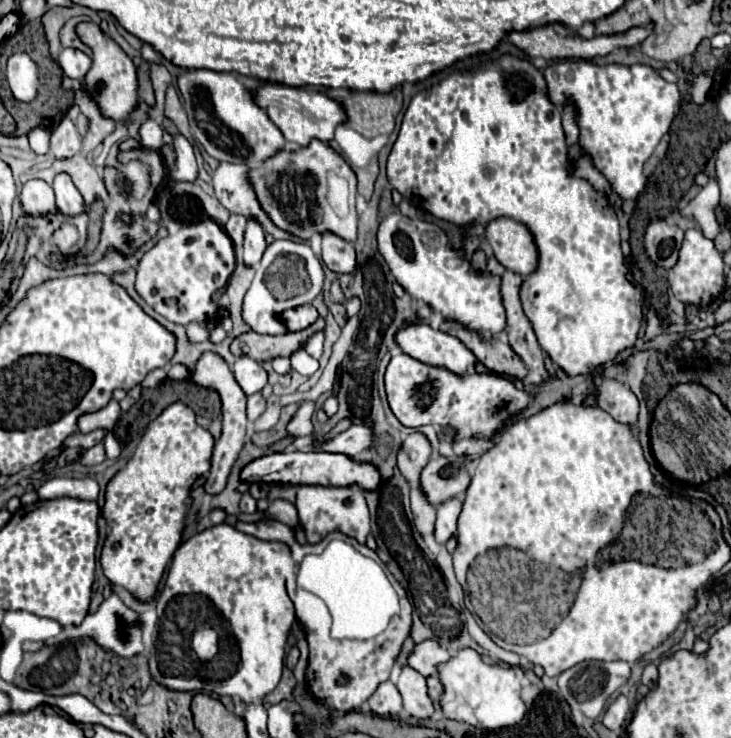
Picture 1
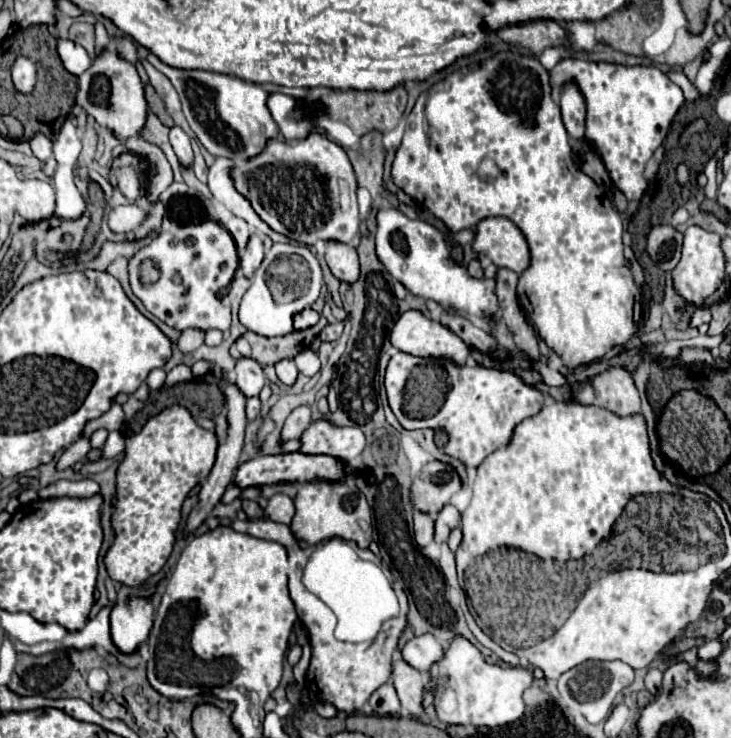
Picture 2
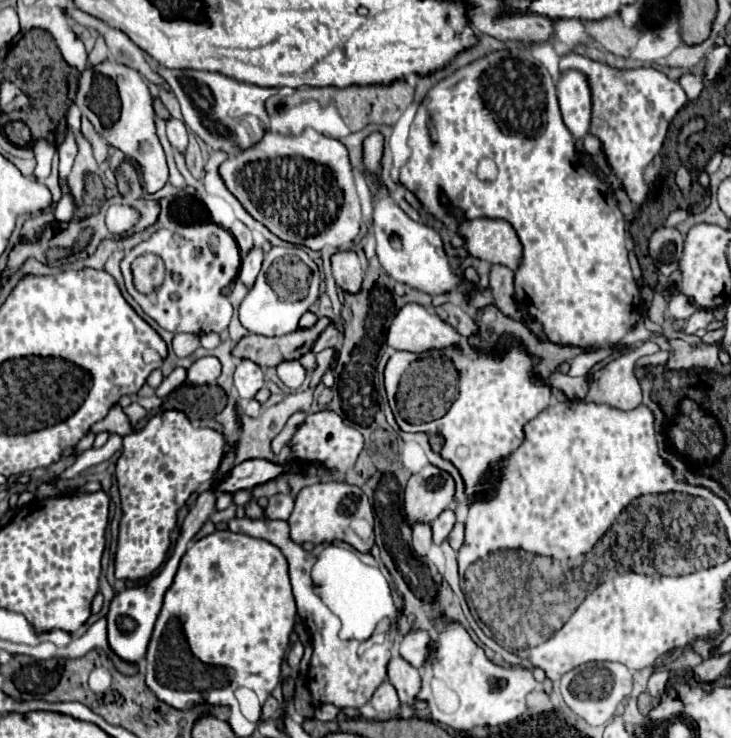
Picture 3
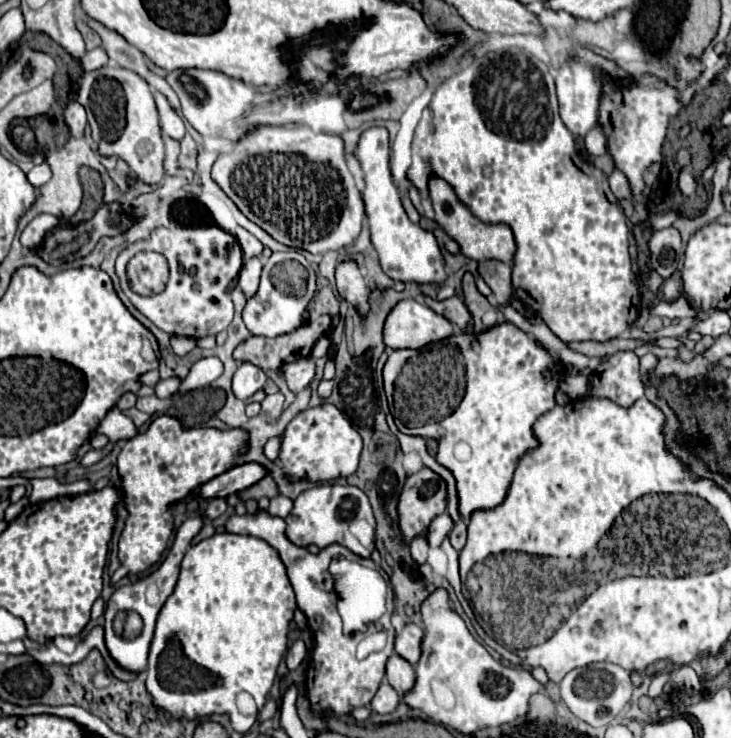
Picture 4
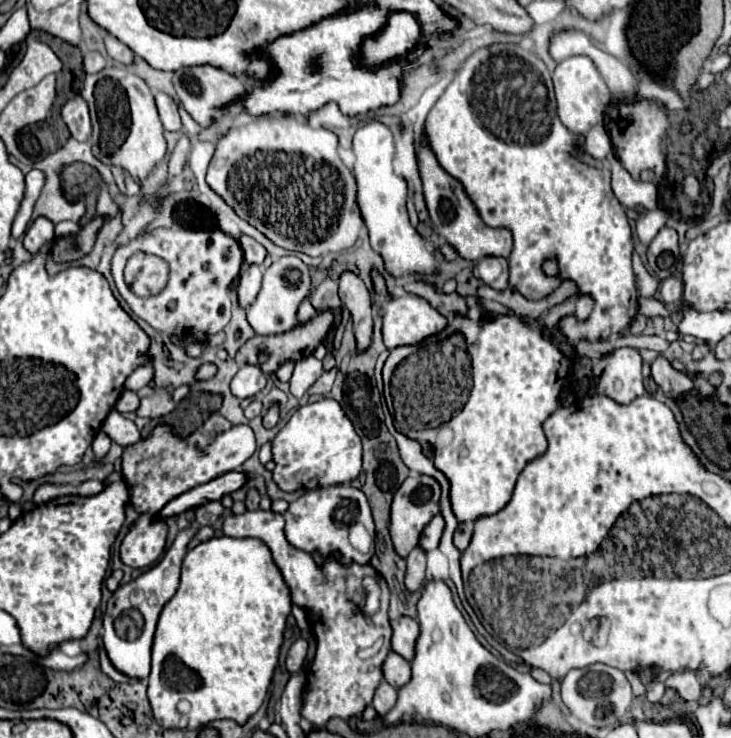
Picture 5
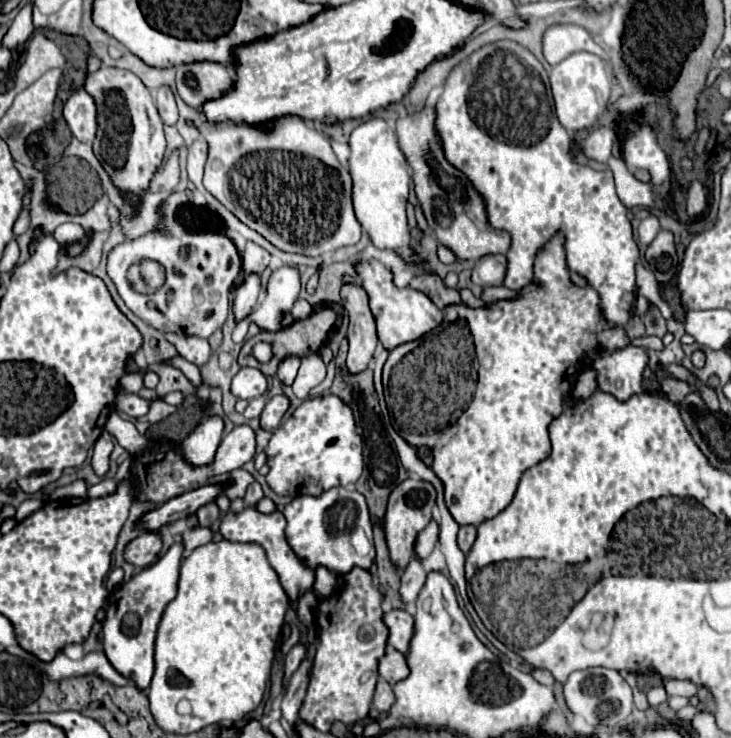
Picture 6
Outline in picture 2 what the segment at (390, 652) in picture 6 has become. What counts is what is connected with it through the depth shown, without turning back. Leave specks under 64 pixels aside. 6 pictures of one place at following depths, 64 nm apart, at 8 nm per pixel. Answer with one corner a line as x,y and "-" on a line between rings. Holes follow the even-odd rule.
400,654
394,656
392,668
392,684
398,692
398,698
406,710
414,716
422,714
422,690
424,690
424,674
412,668

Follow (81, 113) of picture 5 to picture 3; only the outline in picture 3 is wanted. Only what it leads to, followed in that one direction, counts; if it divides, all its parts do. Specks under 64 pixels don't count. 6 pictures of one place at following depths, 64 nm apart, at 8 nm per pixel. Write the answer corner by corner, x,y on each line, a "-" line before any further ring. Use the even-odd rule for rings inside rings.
72,104
70,108
68,108
68,114
66,114
66,120
68,120
68,126
76,132
76,134
80,134
80,118
82,118
82,114
80,114
80,108
76,106
76,104

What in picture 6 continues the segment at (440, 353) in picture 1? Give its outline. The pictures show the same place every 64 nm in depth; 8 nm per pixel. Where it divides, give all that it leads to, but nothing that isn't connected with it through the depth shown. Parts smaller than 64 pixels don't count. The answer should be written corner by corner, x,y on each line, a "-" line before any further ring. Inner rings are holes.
362,258
354,264
354,270
356,270
358,278
362,280
362,288
368,294
370,310
376,320
376,332
386,350
394,350
396,346
400,346
404,342
416,340
442,322
442,310
436,308
436,304
432,304
432,300
428,300
428,296
424,296
424,292
418,292
410,286
398,288
394,284
392,270
386,268
380,260

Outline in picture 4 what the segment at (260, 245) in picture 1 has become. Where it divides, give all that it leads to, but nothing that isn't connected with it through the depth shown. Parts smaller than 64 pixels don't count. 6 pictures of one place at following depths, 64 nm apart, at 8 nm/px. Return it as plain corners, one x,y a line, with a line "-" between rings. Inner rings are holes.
252,258
246,260
240,274
238,274
238,286
242,288
246,298
252,298
256,294
256,288
260,284
260,272
262,272
262,260

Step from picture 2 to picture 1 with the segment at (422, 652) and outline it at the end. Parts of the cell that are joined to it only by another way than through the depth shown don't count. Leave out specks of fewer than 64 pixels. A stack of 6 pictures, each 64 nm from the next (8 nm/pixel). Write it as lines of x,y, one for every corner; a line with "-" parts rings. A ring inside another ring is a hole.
422,640
414,644
414,650
408,656
408,666
418,670
422,676
436,674
436,664
446,662
450,654
440,646
438,640

